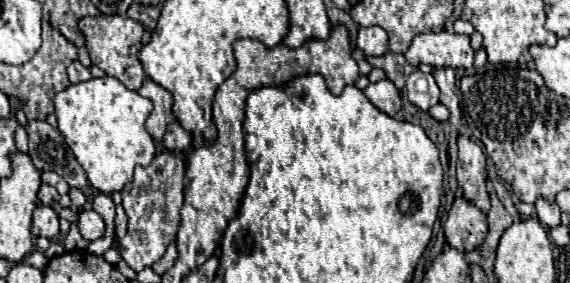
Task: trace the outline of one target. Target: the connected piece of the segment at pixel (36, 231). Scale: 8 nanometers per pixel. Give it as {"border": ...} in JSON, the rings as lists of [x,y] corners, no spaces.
{"border":[[[39,204],[33,210],[33,224],[31,224],[31,234],[35,238],[45,236],[45,238],[55,238],[59,234],[59,216],[51,206]]]}

